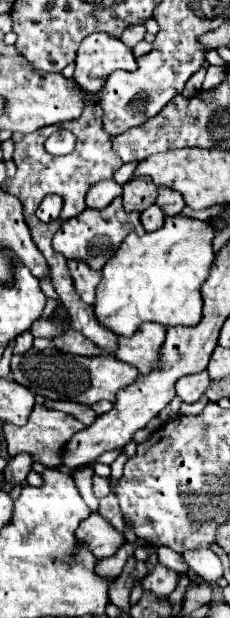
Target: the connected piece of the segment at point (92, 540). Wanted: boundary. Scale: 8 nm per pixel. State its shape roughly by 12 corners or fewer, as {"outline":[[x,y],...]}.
{"outline":[[90,514],[76,530],[78,542],[96,560],[124,544],[100,514]]}

